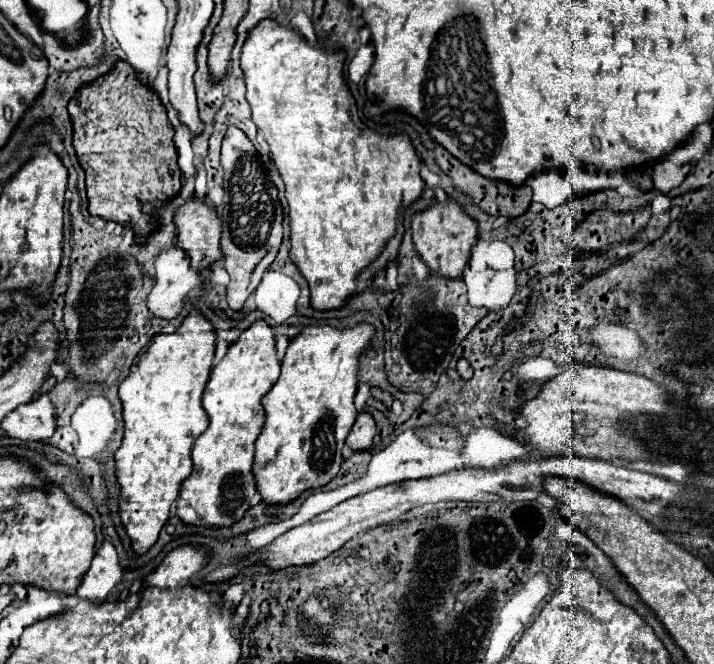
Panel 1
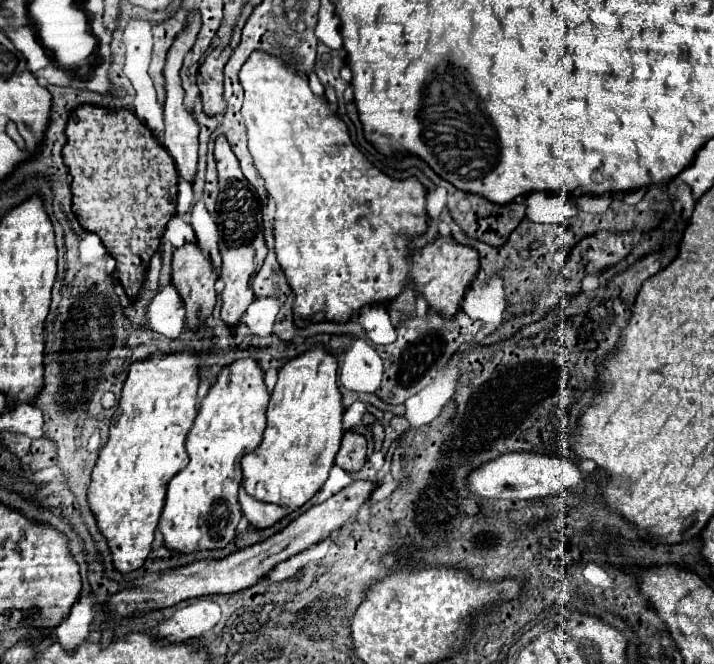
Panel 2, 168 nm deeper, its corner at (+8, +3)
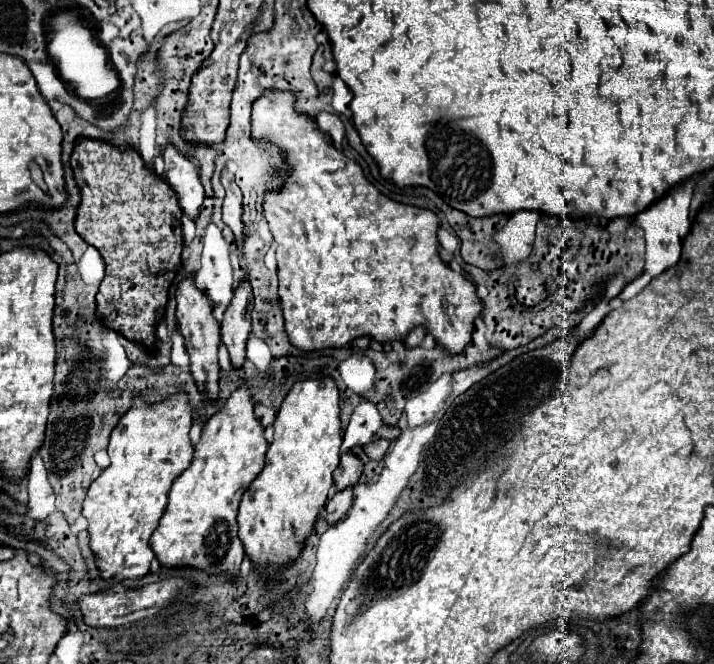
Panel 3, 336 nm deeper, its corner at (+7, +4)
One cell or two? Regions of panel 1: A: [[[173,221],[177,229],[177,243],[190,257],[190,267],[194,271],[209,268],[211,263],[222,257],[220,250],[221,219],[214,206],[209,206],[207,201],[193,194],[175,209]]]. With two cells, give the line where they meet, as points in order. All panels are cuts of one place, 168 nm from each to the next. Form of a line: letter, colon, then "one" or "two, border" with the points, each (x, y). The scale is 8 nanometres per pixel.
A: one

